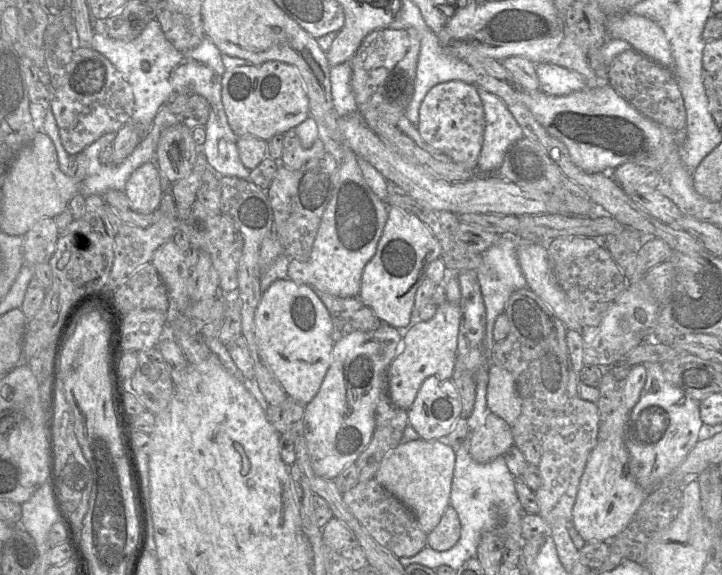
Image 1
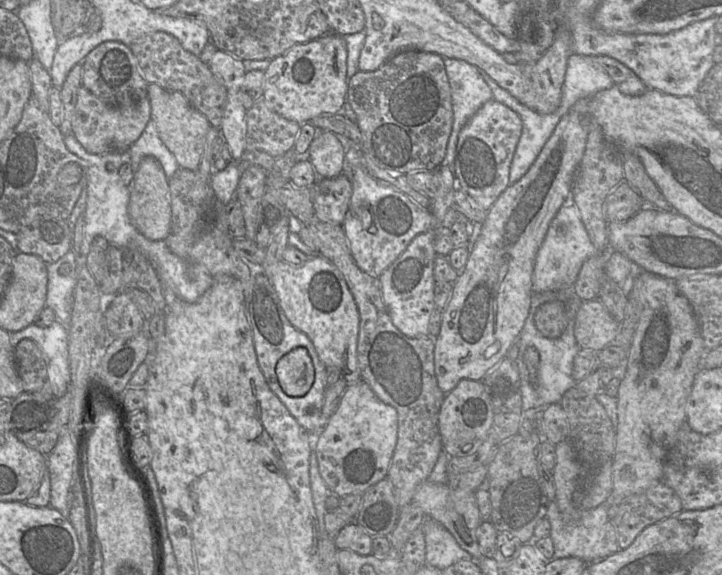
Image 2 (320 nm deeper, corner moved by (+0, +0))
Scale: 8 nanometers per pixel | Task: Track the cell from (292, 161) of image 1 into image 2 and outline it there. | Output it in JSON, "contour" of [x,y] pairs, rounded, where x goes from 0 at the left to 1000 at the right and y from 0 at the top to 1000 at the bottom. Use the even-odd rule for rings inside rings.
{"contour":[[[476,301],[461,310],[440,306],[428,329],[436,379],[446,386],[474,391],[488,341],[488,322],[482,308]]]}

